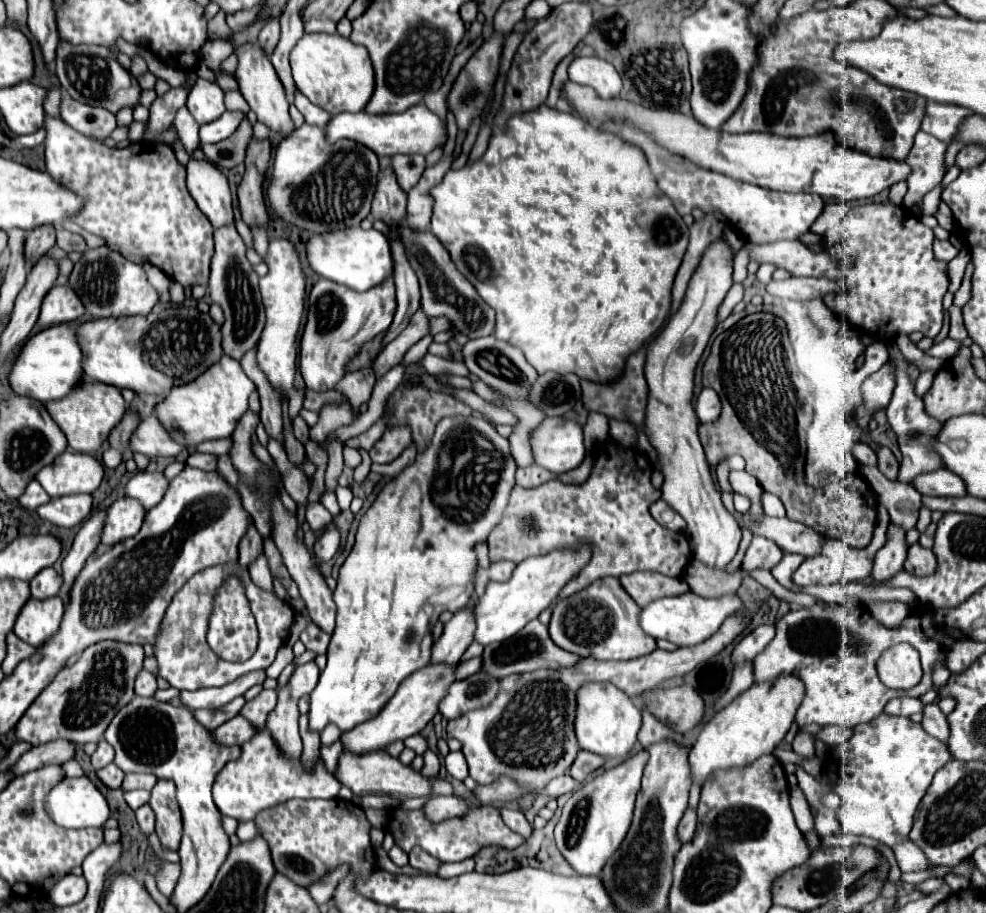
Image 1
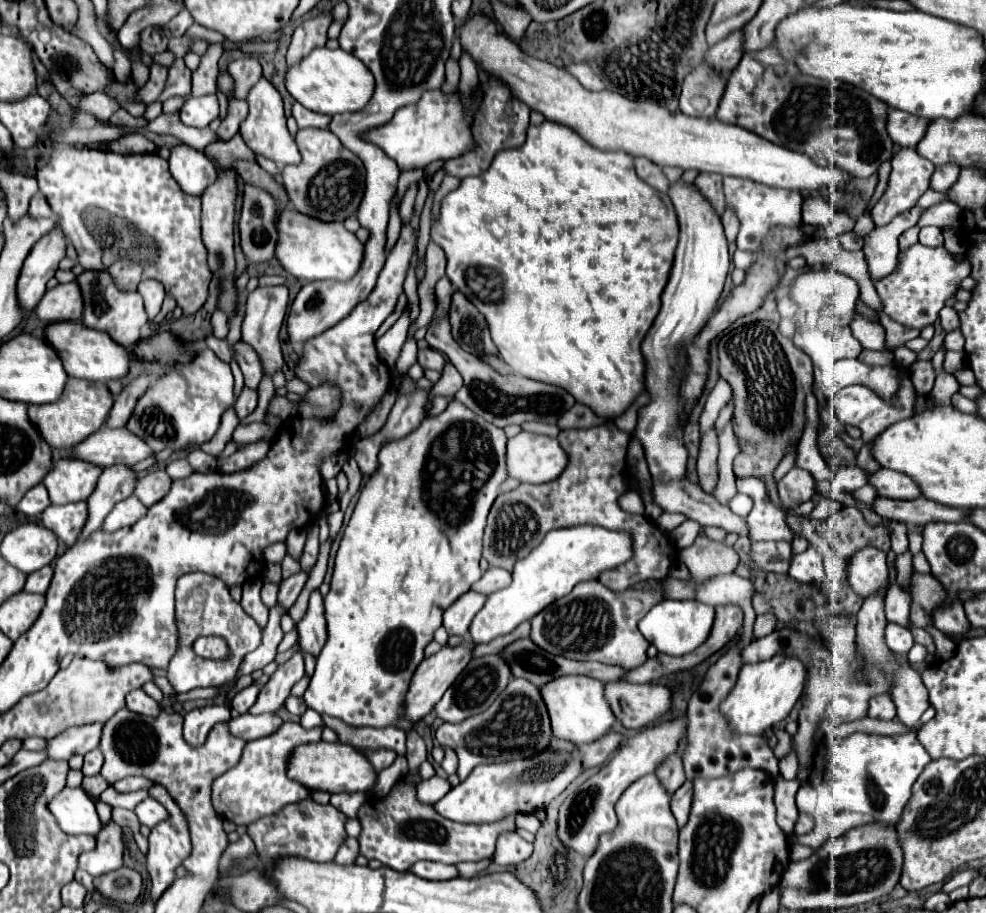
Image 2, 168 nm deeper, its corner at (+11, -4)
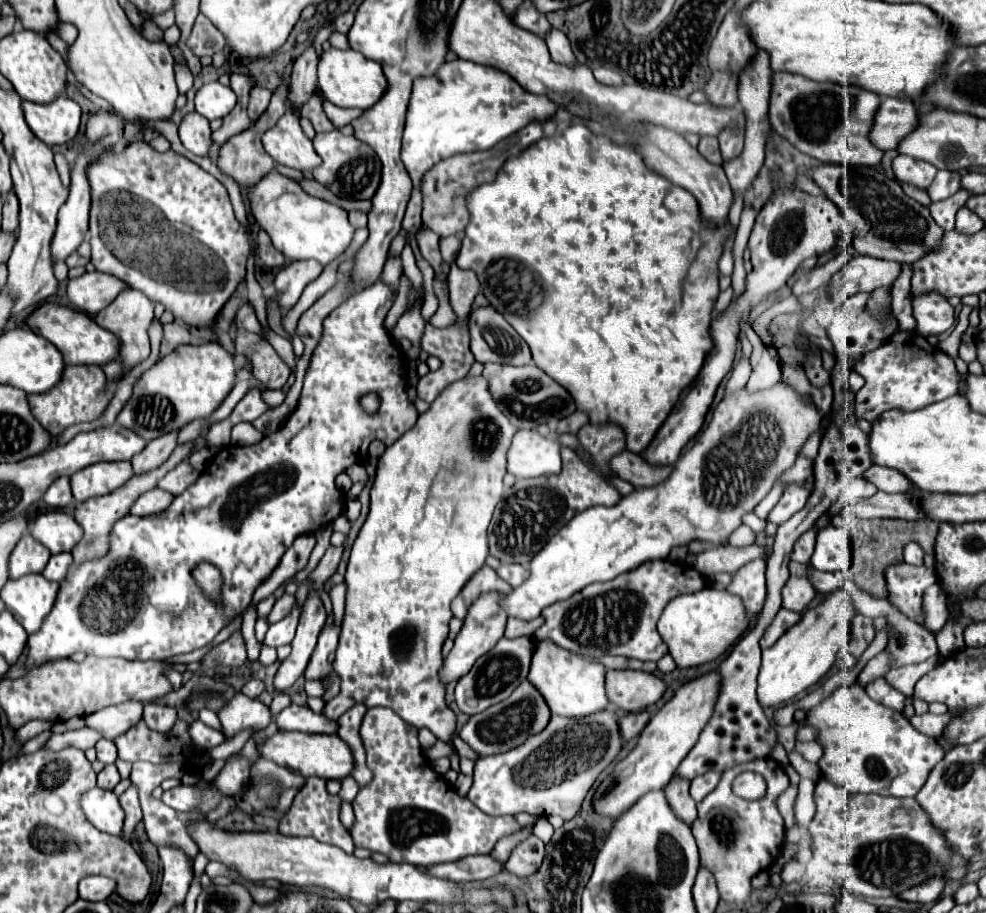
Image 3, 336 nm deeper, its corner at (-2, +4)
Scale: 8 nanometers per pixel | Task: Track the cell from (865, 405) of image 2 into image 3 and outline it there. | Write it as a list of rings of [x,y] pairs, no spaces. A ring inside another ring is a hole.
[[[898,330],[894,332],[882,348],[868,352],[854,370],[865,380],[864,388],[856,392],[856,416],[868,422],[876,420],[890,408],[918,410],[948,396],[958,394],[960,374],[954,360],[944,354],[938,346],[932,346],[922,334]]]

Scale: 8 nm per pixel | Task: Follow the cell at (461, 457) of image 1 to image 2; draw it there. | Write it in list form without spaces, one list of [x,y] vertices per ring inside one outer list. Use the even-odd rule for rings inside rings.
[[[451,400],[449,406],[433,418],[425,418],[421,426],[405,436],[405,440],[395,440],[393,444],[387,444],[379,452],[379,470],[369,478],[369,482],[363,486],[359,500],[355,504],[353,516],[345,528],[345,534],[341,538],[337,556],[335,556],[335,568],[331,578],[331,590],[325,596],[325,620],[327,620],[327,642],[317,658],[315,674],[303,694],[303,700],[307,708],[313,708],[315,712],[333,716],[343,720],[349,726],[397,726],[397,712],[401,712],[401,700],[405,696],[405,688],[409,686],[409,680],[417,668],[417,664],[425,658],[423,650],[433,640],[433,632],[441,626],[441,614],[445,608],[449,608],[459,596],[469,592],[471,584],[481,578],[481,550],[483,550],[483,530],[487,522],[487,514],[495,498],[499,496],[499,486],[507,480],[507,464],[505,464],[505,434],[501,428],[489,424],[487,420],[481,420],[479,416],[473,416],[461,402]]]

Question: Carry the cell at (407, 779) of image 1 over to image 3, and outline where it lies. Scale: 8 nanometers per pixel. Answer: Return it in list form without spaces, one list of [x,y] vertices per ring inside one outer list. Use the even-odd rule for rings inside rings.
[[[278,730],[274,736],[266,738],[260,746],[258,752],[262,758],[276,762],[288,770],[292,770],[294,774],[300,774],[304,778],[310,776],[318,776],[324,780],[342,780],[346,776],[350,776],[352,766],[354,766],[354,758],[350,748],[340,740],[338,734],[304,734],[304,732],[290,732],[290,730]]]

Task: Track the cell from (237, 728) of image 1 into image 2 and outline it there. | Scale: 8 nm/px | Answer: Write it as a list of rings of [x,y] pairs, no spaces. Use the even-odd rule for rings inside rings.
[[[253,714],[237,716],[227,722],[229,732],[247,742],[261,738],[261,736],[269,736],[269,732],[273,732],[273,728],[277,728],[277,724],[281,724],[279,716],[253,716]]]

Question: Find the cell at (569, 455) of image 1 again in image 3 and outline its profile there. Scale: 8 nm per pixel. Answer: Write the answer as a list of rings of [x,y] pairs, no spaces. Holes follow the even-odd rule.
[[[518,430],[506,452],[510,473],[506,473],[504,481],[514,486],[518,480],[560,472],[562,460],[558,452],[560,444],[554,438],[540,436],[534,430]]]

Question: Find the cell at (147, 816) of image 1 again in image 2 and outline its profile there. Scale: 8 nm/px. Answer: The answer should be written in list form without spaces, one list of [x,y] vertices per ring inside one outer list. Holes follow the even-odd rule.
[[[145,798],[137,808],[135,808],[135,814],[141,822],[141,826],[149,826],[153,828],[155,824],[159,824],[161,820],[167,818],[167,810],[153,798]]]

